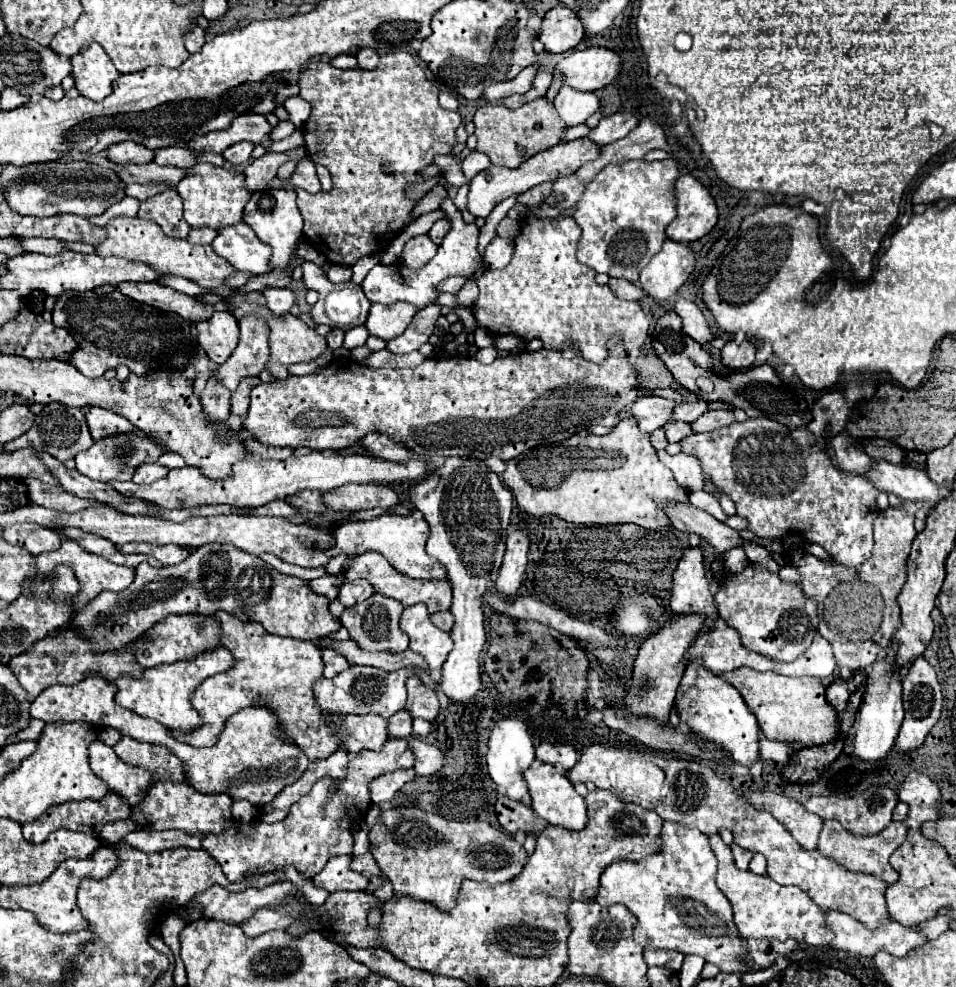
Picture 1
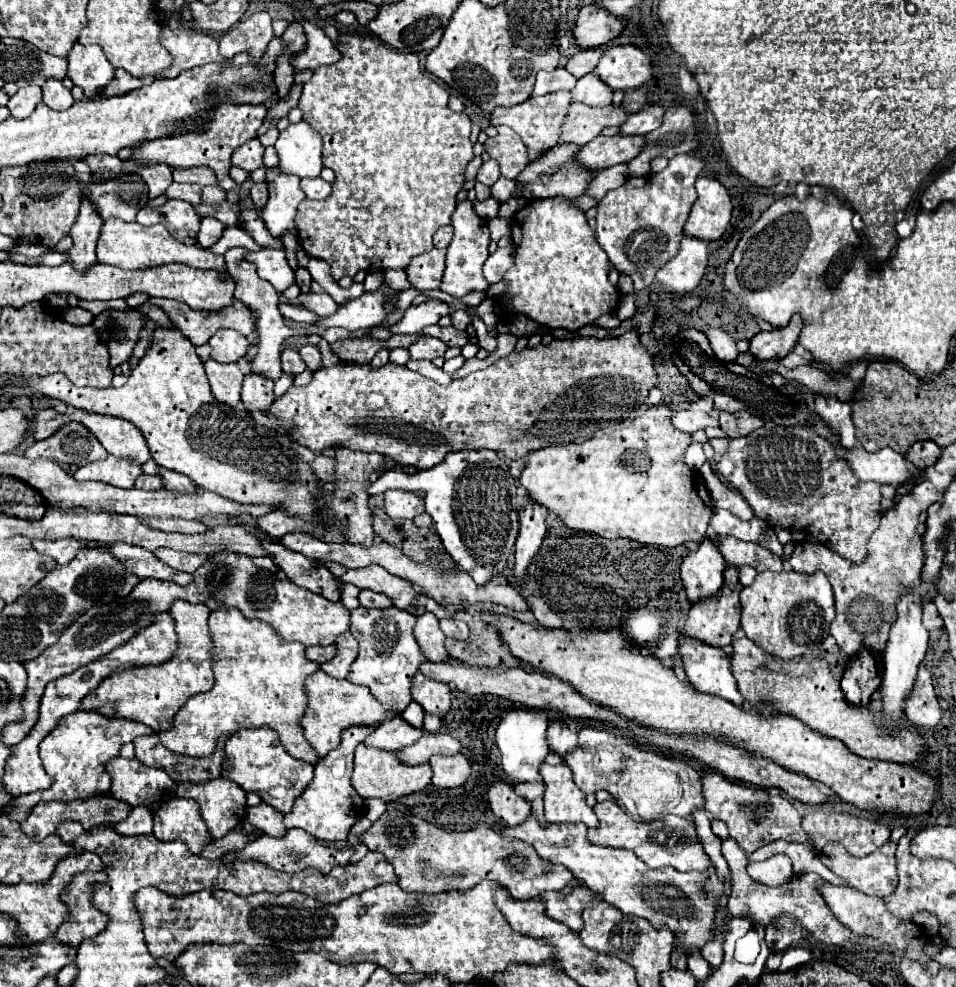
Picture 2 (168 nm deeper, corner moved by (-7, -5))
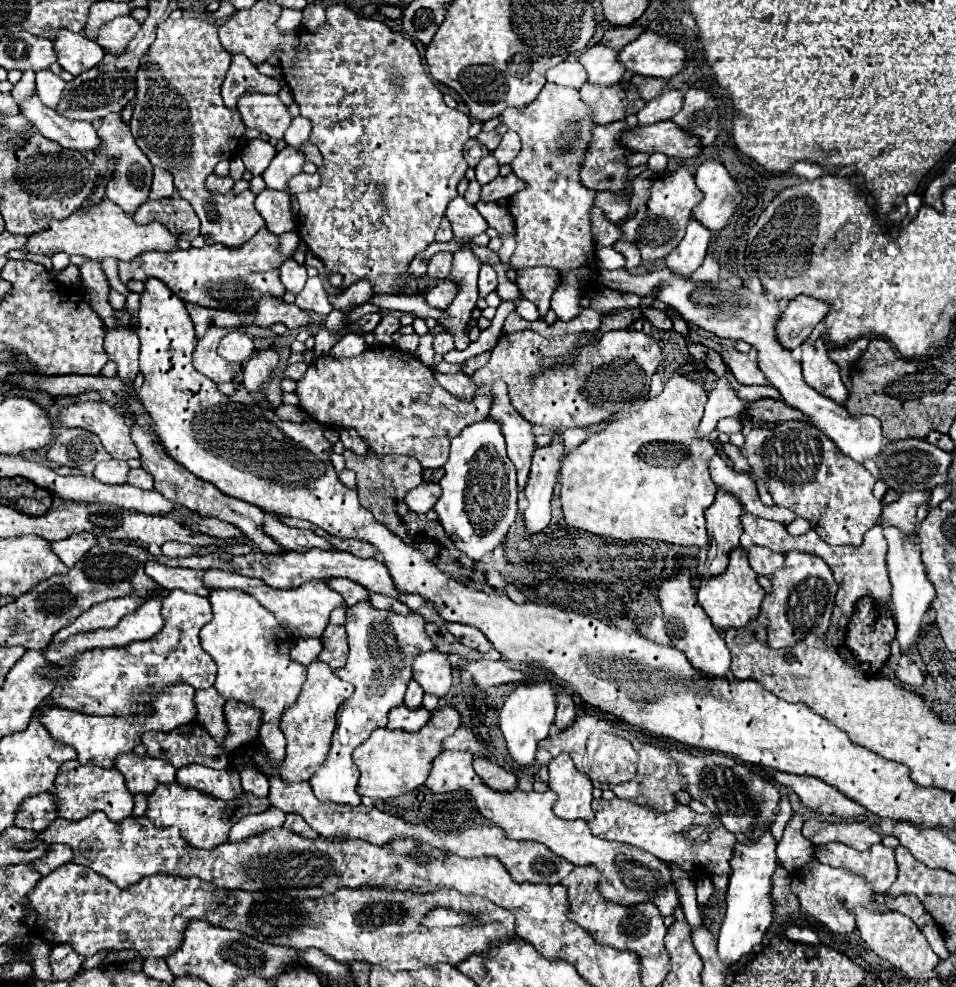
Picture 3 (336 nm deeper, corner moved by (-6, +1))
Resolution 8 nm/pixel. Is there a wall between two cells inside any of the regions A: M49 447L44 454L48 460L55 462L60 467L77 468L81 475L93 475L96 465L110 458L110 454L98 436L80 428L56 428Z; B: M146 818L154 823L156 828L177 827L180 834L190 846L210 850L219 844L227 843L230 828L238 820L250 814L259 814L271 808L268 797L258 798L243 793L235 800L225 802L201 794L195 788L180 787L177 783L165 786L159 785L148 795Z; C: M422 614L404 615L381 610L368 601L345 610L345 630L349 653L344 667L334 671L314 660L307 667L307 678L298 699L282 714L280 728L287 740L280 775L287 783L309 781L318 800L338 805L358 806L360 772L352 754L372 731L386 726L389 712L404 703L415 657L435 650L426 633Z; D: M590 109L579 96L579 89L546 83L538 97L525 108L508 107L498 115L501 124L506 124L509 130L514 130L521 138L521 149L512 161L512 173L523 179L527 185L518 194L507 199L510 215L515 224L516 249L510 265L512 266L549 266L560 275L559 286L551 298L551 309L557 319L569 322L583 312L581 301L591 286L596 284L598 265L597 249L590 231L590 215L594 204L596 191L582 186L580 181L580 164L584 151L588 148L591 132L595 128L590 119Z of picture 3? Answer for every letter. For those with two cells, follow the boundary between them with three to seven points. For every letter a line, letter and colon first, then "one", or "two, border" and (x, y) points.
A: one
B: one
C: two, border (336, 671), (337, 675), (353, 686), (353, 691), (337, 710), (329, 751), (309, 780)
D: one

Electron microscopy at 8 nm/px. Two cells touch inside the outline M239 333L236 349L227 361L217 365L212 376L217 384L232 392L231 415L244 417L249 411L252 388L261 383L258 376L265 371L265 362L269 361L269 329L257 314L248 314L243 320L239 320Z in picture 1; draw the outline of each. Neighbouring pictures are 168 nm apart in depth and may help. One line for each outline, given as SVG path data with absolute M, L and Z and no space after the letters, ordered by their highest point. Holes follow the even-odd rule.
M257 314L239 320L239 340L232 355L217 365L213 378L231 392L236 391L241 379L259 376L269 361L269 329Z
M251 376L241 379L236 391L232 392L231 396L231 415L244 417L248 414L250 405L250 395L252 388L261 383L258 376Z

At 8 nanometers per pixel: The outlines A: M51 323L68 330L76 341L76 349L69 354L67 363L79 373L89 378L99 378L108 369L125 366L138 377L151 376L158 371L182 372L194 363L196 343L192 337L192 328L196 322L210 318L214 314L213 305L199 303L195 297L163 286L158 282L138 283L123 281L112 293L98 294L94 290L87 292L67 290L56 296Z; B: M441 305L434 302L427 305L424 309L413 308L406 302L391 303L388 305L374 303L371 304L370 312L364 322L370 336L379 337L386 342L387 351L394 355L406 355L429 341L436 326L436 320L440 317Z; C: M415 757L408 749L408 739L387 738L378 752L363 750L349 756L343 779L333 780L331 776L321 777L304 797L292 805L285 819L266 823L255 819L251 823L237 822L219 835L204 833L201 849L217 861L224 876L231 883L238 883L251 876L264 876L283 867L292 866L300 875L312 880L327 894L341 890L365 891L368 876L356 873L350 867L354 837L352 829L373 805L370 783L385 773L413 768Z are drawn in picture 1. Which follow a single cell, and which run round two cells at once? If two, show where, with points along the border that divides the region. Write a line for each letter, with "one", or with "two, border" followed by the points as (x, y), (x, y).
A: two, border (116, 290), (140, 302), (176, 312), (189, 320), (193, 325)
B: two, border (419, 309), (411, 317), (407, 327), (400, 334), (386, 342)
C: two, border (350, 856), (348, 854), (334, 855), (310, 879)

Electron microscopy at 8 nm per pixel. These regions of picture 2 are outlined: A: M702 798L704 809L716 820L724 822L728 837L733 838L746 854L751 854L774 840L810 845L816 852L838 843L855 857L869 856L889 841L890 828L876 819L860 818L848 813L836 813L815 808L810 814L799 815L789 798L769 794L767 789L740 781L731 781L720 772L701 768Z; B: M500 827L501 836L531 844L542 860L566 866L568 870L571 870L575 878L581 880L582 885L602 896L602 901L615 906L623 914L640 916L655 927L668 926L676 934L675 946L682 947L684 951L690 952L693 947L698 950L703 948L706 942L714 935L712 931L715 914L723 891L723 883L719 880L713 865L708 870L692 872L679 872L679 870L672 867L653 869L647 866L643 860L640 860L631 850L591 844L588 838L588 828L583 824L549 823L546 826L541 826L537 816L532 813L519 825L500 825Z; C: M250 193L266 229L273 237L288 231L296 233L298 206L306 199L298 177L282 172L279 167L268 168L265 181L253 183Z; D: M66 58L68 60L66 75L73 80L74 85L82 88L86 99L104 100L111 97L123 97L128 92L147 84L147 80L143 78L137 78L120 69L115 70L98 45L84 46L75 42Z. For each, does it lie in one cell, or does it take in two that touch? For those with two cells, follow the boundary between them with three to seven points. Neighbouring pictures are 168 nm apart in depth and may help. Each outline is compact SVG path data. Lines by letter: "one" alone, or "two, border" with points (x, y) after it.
A: two, border (802, 817), (800, 821), (802, 830), (811, 841), (811, 845)
B: one
C: two, border (265, 180), (268, 198), (259, 210)
D: two, border (115, 70), (111, 79), (91, 98)

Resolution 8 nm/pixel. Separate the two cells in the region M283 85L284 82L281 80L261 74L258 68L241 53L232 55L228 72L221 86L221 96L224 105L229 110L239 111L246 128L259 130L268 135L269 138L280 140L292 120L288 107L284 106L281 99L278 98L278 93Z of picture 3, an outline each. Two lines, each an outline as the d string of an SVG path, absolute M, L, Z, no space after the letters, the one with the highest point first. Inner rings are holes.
M242 53L232 55L232 60L221 86L224 105L229 110L238 111L238 100L249 93L278 95L284 82L261 74Z
M249 93L238 100L238 111L246 128L256 129L276 140L282 139L291 124L287 106L278 95Z

